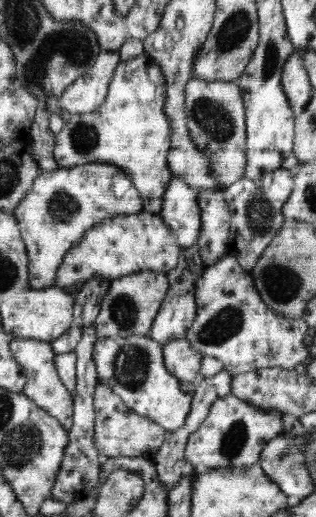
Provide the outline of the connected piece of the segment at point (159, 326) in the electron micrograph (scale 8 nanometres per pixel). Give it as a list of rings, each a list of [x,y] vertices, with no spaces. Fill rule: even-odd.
[[[196,243],[181,250],[177,265],[166,273],[169,289],[153,320],[153,327],[150,331],[151,339],[164,346],[171,340],[186,337],[196,316],[195,282],[200,275],[203,275],[203,270],[206,267],[207,264],[202,260]]]

